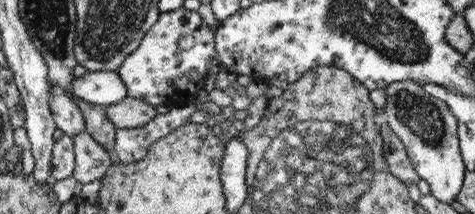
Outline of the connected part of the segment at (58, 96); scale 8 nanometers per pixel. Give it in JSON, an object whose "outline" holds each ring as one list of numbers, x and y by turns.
{"outline":[[52,90,48,93,48,110,52,114,55,128,62,134,72,136,85,130,85,124,78,106,61,91]]}

